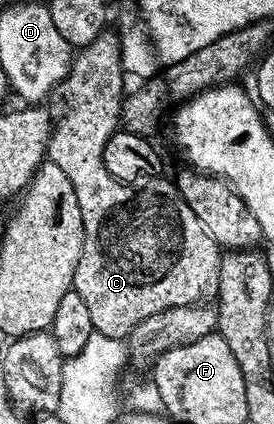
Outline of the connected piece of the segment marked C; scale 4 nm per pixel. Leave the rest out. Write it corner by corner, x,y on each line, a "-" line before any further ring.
108,29
72,58
71,74
61,84
67,112
54,120
46,151
49,162
61,165
65,177
73,181
77,205
81,205
83,248
77,261
73,290
81,293
85,305
89,305
89,317
93,317
96,332
115,339
127,337
143,318
156,310
214,300
219,294
221,258
219,244
204,229
201,221
197,221
197,213
185,205
178,186
172,180
170,183
167,177
160,177
148,183
122,183
105,169
105,141
109,141
111,134
121,127
125,98
123,79
125,72
119,37
114,30

